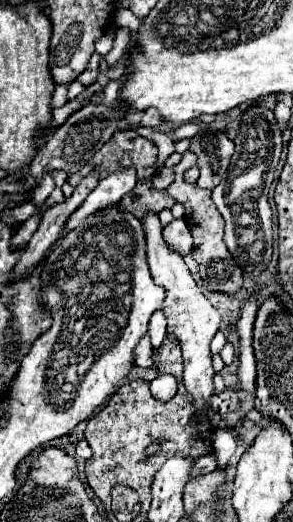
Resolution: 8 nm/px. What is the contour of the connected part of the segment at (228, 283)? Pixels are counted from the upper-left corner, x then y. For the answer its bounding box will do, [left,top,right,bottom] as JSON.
[167,151,243,295]

